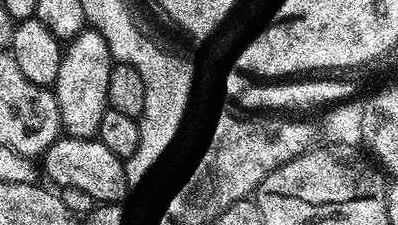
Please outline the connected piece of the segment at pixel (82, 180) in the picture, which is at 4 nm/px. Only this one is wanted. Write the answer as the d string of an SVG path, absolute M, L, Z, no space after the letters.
M65 135L59 136L57 140L53 142L44 150L40 162L42 161L42 167L40 163L40 169L42 169L47 179L56 184L57 188L63 188L73 186L78 188L89 195L92 199L98 203L118 203L123 200L122 195L125 191L128 191L128 184L125 176L125 166L114 152L108 150L104 144L97 141L97 138L84 138L84 137L67 137Z

